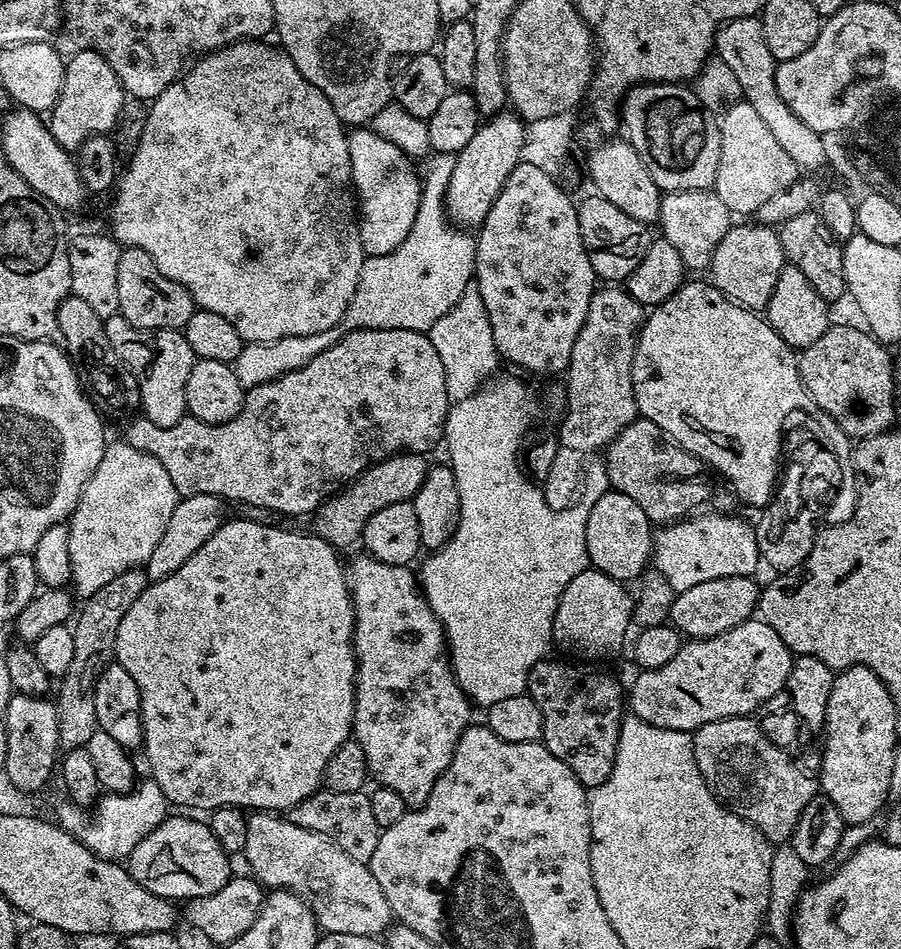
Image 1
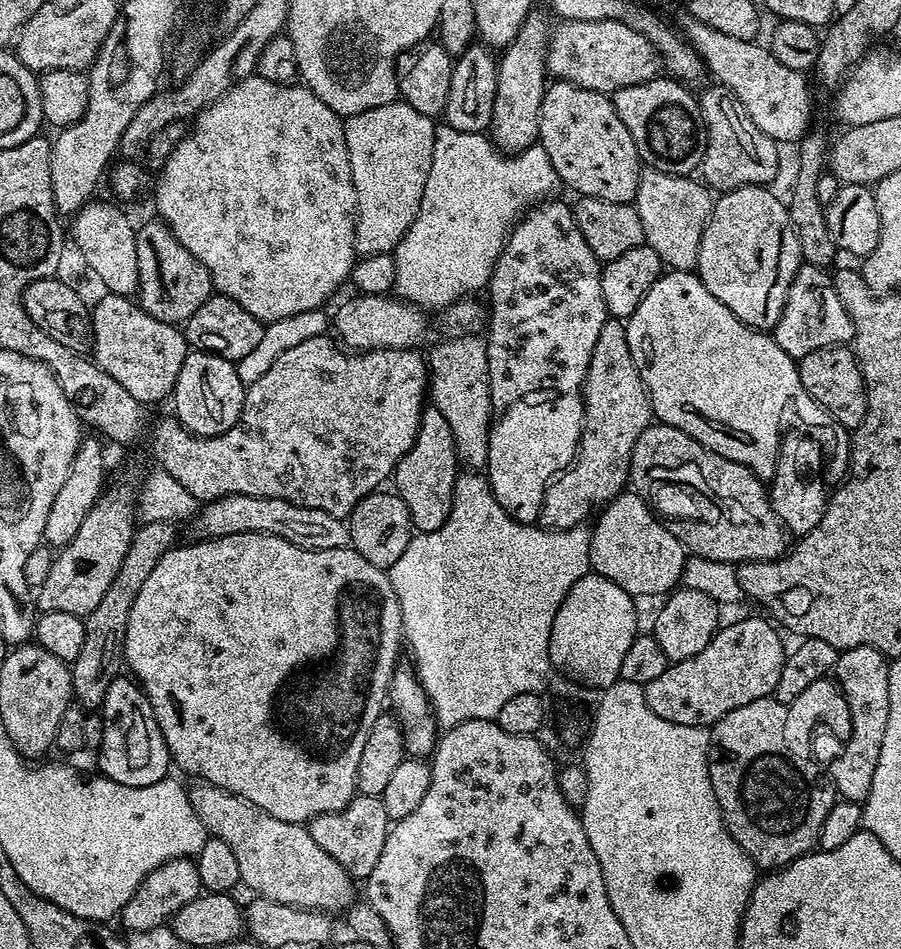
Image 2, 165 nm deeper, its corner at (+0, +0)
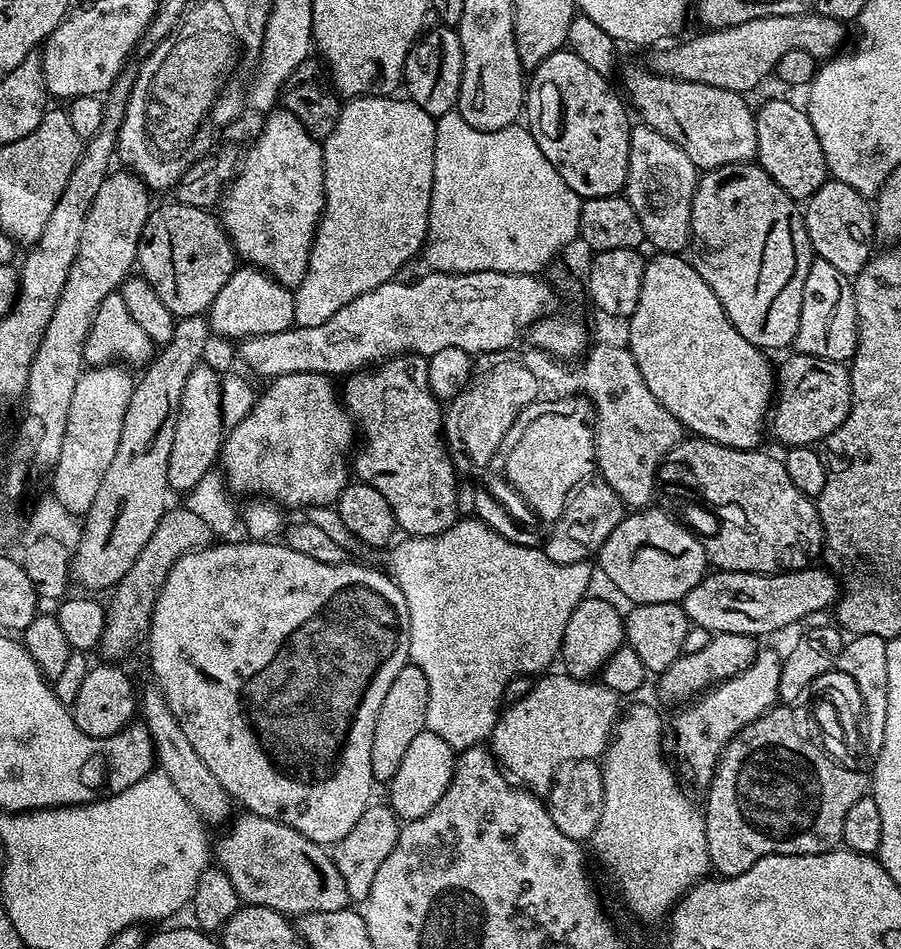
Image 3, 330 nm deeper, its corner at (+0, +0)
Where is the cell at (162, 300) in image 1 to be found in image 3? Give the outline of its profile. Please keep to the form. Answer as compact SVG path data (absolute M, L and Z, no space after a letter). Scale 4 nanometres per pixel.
M169 202L149 211L138 242L136 264L139 275L162 298L162 306L179 318L207 313L218 298L218 290L236 272L238 257L227 228L209 209Z

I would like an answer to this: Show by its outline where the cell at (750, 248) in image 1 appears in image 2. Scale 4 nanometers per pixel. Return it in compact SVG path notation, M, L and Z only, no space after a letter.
M747 184L715 197L712 213L702 230L694 269L706 290L710 290L734 318L767 333L771 333L782 318L794 274L798 274L802 263L798 234L794 234L788 205L772 190L768 186Z

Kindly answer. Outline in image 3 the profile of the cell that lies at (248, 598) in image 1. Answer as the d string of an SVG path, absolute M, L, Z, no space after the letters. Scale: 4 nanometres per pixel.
M251 538L243 539L238 541L237 544L228 544L232 542L213 542L207 548L199 548L193 552L186 553L184 556L180 556L174 562L174 566L170 570L170 574L166 574L166 582L154 602L154 614L148 623L146 633L148 662L152 666L153 674L156 675L153 676L154 682L159 685L162 694L166 694L166 702L170 702L170 710L174 710L174 718L178 718L178 723L181 724L183 732L186 733L186 738L190 738L191 744L194 745L194 750L198 753L198 758L202 758L202 762L206 762L206 767L209 768L210 774L214 774L214 778L218 778L218 782L222 782L222 786L229 796L232 797L233 801L241 809L258 814L262 818L277 820L294 830L298 830L298 834L310 838L315 844L331 846L342 838L346 838L346 834L350 834L350 830L354 830L354 825L357 824L358 818L362 818L362 814L374 800L374 796L372 796L374 781L370 770L370 745L374 742L374 722L378 718L378 710L386 699L386 694L390 691L390 685L394 682L394 677L398 675L398 670L402 670L402 666L409 663L410 660L408 654L410 650L410 614L406 606L406 598L396 581L388 575L387 571L381 570L379 567L377 567L378 569L367 568L364 564L347 564L347 562L327 564L318 558L310 558L310 554L298 554L298 550L288 547L287 543L284 542L269 542Z

